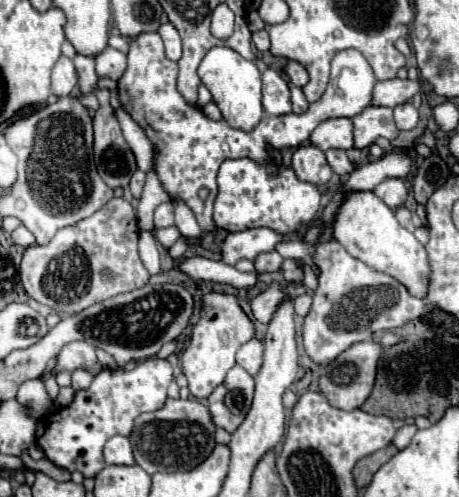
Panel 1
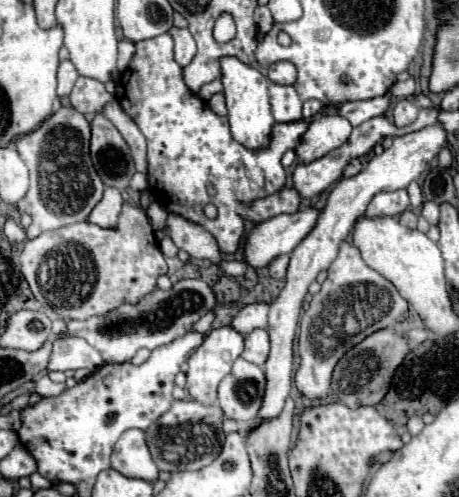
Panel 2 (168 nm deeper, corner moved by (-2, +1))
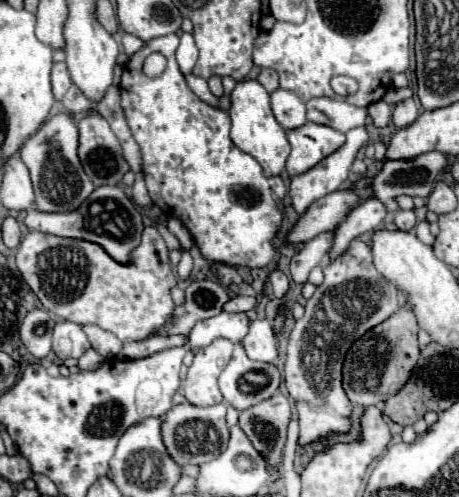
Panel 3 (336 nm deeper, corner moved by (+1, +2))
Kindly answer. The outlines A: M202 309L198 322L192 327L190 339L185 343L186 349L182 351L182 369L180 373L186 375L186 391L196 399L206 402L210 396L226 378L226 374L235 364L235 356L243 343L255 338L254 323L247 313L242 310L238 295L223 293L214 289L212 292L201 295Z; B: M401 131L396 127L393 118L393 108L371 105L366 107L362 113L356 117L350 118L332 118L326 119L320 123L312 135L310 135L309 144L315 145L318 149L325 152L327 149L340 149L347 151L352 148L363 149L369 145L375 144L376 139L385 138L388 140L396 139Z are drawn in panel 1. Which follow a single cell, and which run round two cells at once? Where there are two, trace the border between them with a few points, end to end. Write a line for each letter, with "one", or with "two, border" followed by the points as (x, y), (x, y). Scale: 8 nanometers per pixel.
A: one
B: two, border (352, 119), (353, 133), (354, 147)

